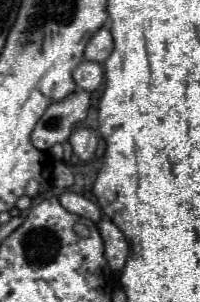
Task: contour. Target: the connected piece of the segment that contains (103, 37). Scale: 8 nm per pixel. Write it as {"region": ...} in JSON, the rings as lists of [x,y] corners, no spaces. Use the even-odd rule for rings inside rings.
{"region":[[[101,27],[87,43],[85,47],[85,59],[87,61],[95,61],[95,63],[103,63],[113,51],[113,37],[111,31],[107,27]]]}

